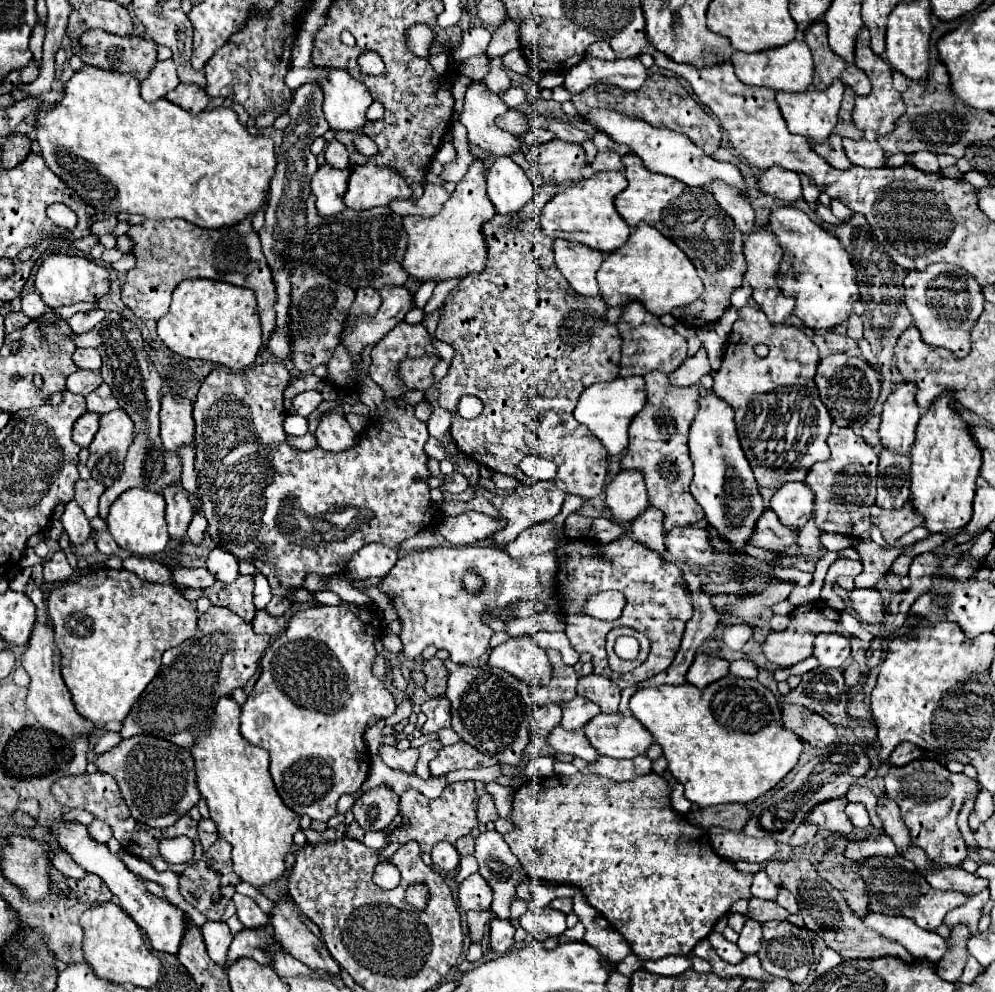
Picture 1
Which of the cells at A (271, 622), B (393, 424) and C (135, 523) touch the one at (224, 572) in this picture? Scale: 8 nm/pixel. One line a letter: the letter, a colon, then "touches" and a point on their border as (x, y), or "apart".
A: apart
B: touches (227, 551)
C: apart

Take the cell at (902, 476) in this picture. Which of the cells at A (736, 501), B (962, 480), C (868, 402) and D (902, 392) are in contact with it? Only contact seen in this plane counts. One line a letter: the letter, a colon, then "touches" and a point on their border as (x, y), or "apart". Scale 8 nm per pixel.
A: apart
B: touches (909, 477)
C: apart
D: touches (893, 452)

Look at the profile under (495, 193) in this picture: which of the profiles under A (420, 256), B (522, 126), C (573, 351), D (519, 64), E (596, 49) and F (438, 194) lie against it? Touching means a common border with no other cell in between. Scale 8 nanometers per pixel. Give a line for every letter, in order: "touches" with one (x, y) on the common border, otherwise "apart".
A: touches (487, 192)
B: apart
C: touches (504, 214)
D: apart
E: apart
F: apart

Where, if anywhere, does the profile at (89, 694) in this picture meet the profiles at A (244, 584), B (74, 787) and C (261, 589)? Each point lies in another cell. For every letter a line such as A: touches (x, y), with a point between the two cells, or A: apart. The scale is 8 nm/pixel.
A: touches (187, 599)
B: apart
C: apart

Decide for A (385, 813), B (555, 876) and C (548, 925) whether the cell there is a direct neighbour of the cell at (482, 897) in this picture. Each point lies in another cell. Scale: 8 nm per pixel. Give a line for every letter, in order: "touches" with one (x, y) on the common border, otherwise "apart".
A: apart
B: apart
C: apart

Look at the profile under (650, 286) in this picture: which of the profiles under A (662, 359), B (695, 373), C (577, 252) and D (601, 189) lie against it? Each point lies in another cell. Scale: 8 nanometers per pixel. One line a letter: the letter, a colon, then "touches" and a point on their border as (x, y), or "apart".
A: touches (643, 307)
B: apart
C: touches (596, 275)
D: touches (620, 245)

